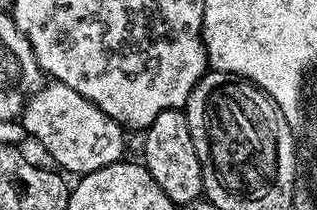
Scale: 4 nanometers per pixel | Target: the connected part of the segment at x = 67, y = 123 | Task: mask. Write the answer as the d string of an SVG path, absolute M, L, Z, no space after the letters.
M50 81L35 91L26 100L20 122L24 125L27 136L31 140L35 139L59 163L57 166L63 172L71 171L74 177L104 169L123 158L122 124L108 117L96 105L92 105L92 101L80 97L76 89L68 89L68 85L63 83Z

